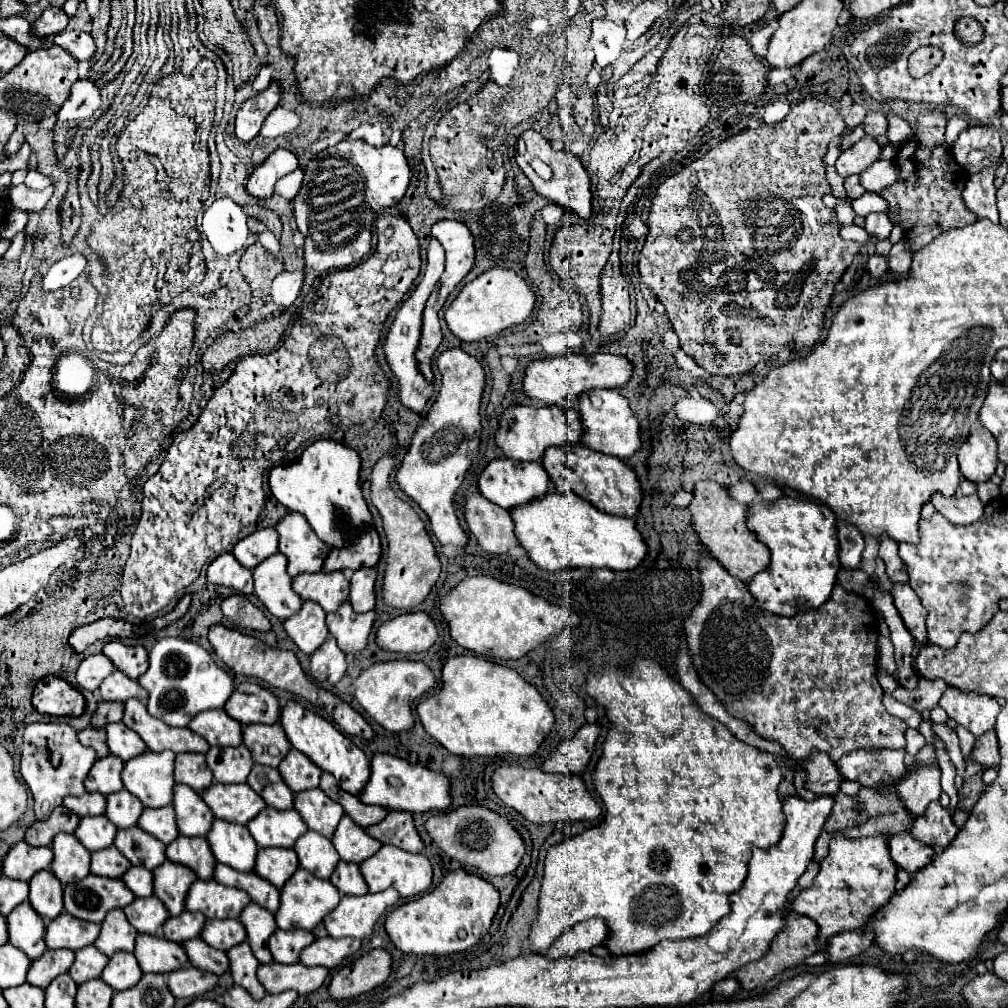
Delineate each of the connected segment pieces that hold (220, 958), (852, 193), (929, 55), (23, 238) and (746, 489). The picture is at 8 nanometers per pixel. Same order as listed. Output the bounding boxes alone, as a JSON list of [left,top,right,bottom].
[[185,938,231,976],[845,174,865,198],[909,46,943,78],[3,230,27,260],[729,480,759,504]]

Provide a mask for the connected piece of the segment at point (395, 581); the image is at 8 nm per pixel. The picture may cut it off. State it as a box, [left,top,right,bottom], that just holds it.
[371,456,441,610]

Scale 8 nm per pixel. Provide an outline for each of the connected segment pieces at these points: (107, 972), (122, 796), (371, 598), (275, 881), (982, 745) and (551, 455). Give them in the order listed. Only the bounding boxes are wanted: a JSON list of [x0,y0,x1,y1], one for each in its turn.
[[101,952,143,992],[105,790,143,828],[349,568,377,612],[255,848,299,888],[969,730,1001,766],[543,444,643,518]]

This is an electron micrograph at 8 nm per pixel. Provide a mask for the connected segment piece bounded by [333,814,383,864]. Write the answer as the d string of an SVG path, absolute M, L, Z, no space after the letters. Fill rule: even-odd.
M345 814L333 834L333 846L339 852L341 860L361 864L363 860L371 858L383 844L379 844L375 838L371 838L361 826L357 826Z

